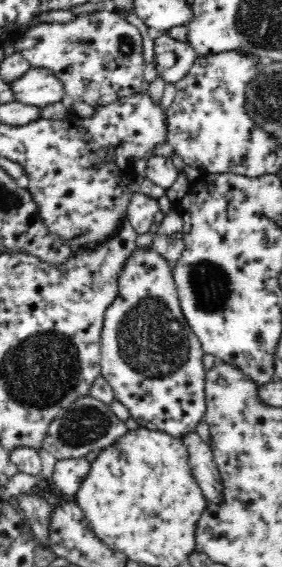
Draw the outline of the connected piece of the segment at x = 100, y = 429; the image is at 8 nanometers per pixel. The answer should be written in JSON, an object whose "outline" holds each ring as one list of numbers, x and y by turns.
{"outline":[[89,394,75,400,70,408,63,410,51,422,47,437,42,442,42,448,55,456,57,460,78,459,89,454,89,452,97,453,103,448,115,444,115,441,127,432,126,424,113,414,110,405,101,400,93,399]]}

